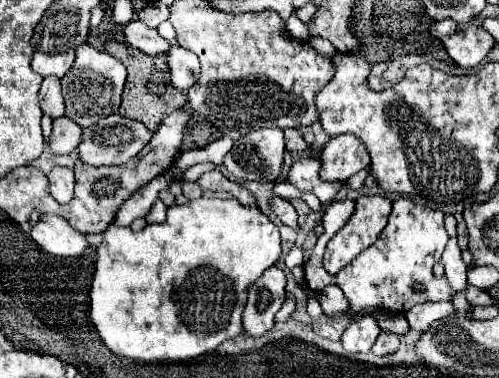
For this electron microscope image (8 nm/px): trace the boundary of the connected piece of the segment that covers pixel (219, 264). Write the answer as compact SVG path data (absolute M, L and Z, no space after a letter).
M196 199L186 205L172 205L168 207L168 217L160 225L146 225L142 231L134 233L130 227L116 227L112 225L104 231L104 241L96 249L96 263L94 263L94 277L90 289L90 319L104 341L104 345L114 351L116 355L124 355L136 361L186 361L196 359L204 353L212 353L220 343L240 335L242 329L242 311L246 305L246 291L248 287L262 275L268 267L272 267L280 257L280 233L274 221L264 215L258 207L246 207L238 199Z

